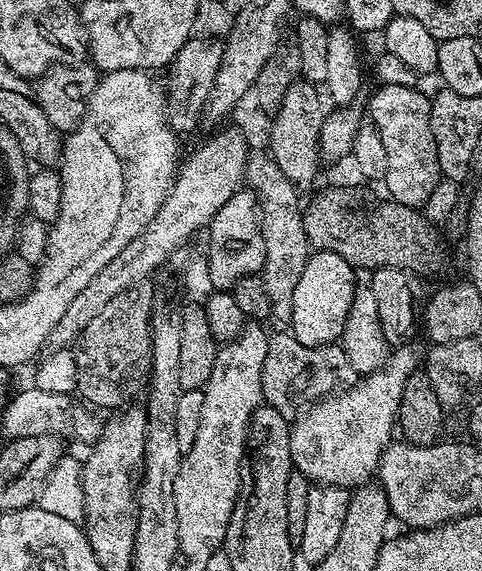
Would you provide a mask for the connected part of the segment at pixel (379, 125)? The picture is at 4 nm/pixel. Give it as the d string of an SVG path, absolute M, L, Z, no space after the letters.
M382 84L374 92L374 97L370 100L369 123L380 134L384 142L384 150L388 153L388 174L384 181L389 199L400 202L409 208L421 209L422 204L430 200L430 195L438 188L438 183L443 183L444 177L440 170L440 154L436 154L436 138L432 138L432 122L430 121L431 97L418 92L417 87L392 86Z

